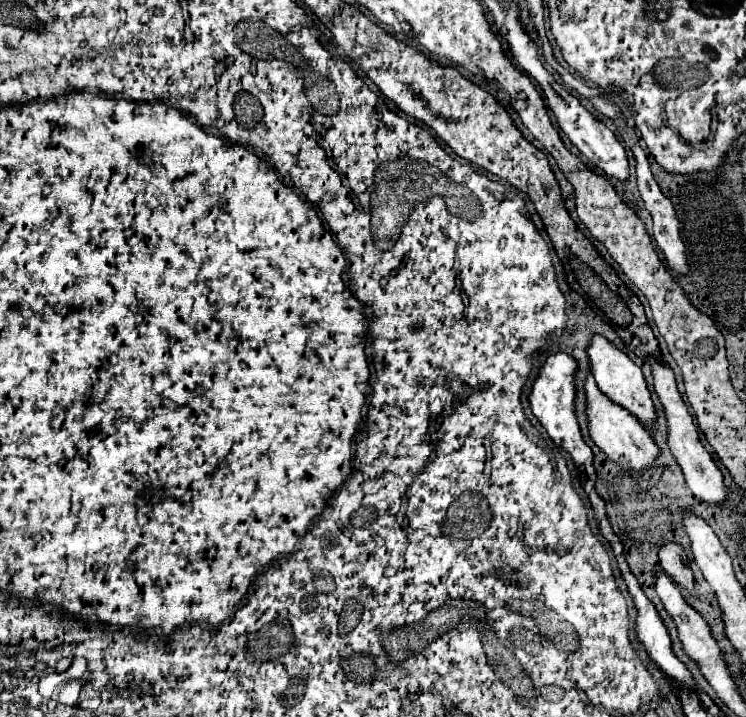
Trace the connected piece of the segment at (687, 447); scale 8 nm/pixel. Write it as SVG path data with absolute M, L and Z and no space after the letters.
M650 360L652 366L652 374L654 374L654 390L660 398L660 402L664 404L664 412L668 418L668 446L676 458L676 462L680 464L686 484L692 490L692 494L712 506L722 506L726 502L726 488L724 488L724 476L720 472L720 468L716 466L716 462L712 460L710 452L702 446L700 438L698 438L698 430L694 426L694 420L676 388L676 380L674 380L674 372L670 370L670 366L660 364L656 360Z

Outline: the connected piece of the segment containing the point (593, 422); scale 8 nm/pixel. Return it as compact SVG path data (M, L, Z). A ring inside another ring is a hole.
M588 376L586 382L586 412L588 412L588 430L590 436L594 440L594 444L598 448L602 448L606 452L606 456L620 466L622 470L636 470L642 472L648 468L648 464L654 464L656 458L660 456L660 448L654 444L654 440L648 436L648 432L644 432L644 428L638 424L638 420L634 416L630 416L628 410L620 408L618 404L614 404L612 400L608 400L608 396L604 396L594 378Z

